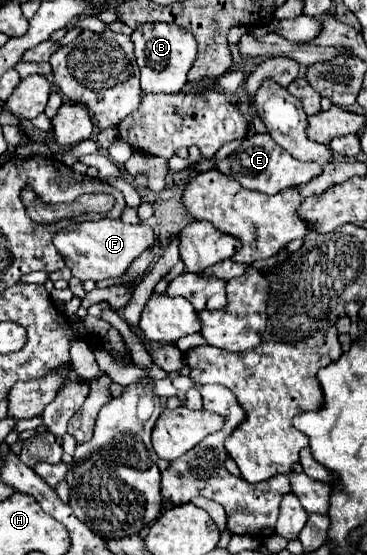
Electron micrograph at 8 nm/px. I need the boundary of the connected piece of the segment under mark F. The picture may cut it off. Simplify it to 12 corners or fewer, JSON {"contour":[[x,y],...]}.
{"contour":[[113,218],[53,236],[79,280],[119,278],[155,242]]}

